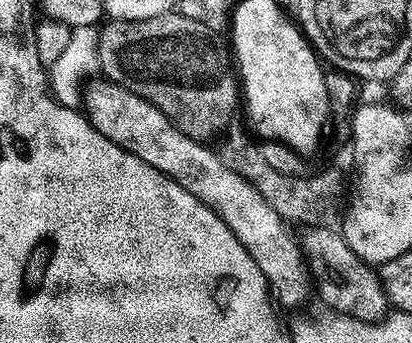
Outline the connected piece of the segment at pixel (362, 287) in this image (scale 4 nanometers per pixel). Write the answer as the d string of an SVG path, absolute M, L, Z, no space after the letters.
M312 227L302 237L302 252L312 266L311 276L314 278L314 289L320 292L327 308L334 313L341 313L359 321L379 320L389 312L388 296L380 282L377 270L367 265L361 257L354 255L339 232L332 227Z

